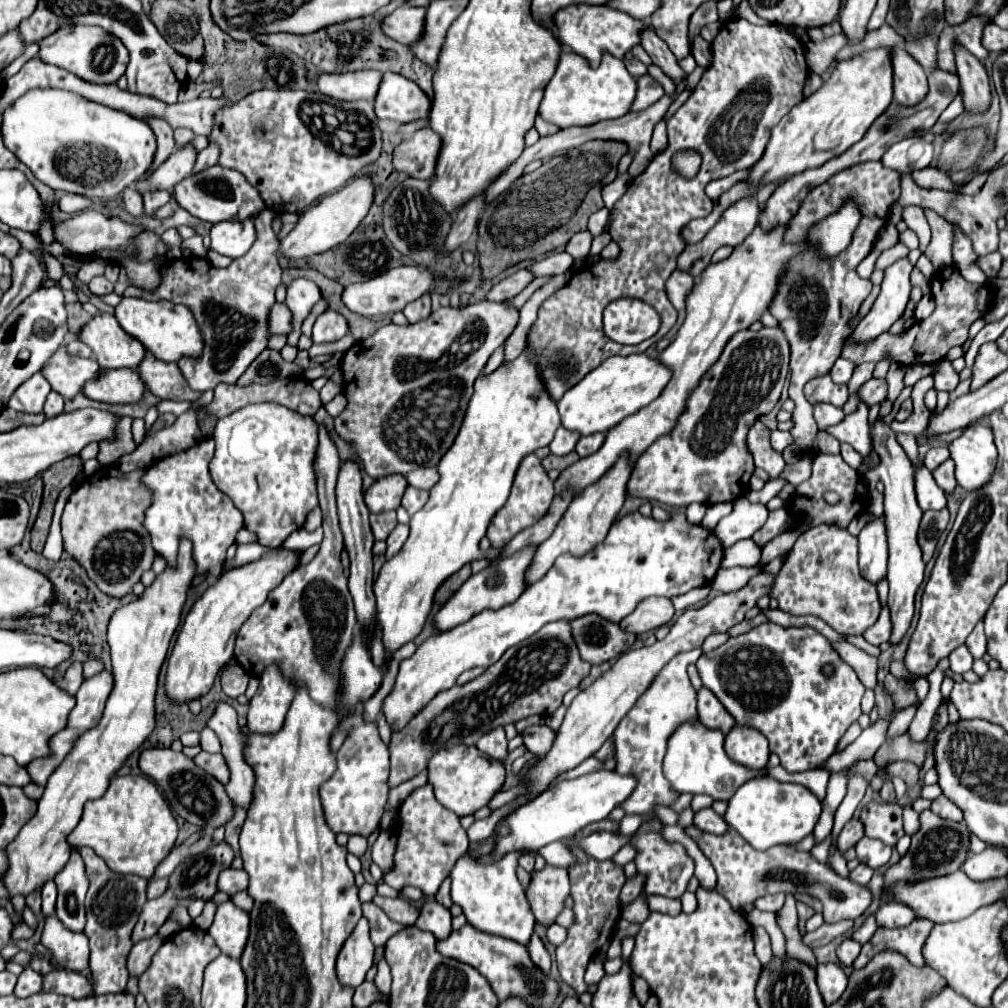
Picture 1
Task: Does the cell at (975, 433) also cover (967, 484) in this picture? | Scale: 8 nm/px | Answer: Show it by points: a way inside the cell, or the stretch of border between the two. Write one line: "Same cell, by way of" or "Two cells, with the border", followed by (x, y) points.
Same cell, by way of (977, 459)

